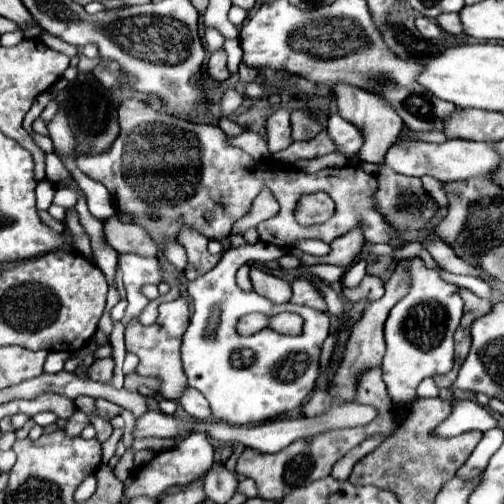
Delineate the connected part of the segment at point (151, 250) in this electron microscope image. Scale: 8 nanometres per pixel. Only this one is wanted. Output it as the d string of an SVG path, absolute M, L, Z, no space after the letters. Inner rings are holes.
M117 216L107 218L103 224L105 224L105 240L117 252L137 252L141 256L155 256L157 246L139 226L123 224Z

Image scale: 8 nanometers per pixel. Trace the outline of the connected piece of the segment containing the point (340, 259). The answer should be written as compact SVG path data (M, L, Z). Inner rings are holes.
M355 228L355 230L347 232L347 234L341 236L341 238L335 238L335 240L331 242L331 252L329 252L327 256L318 258L317 256L311 256L295 249L292 249L290 253L297 256L305 266L316 264L349 266L349 264L357 258L357 254L361 252L363 242L365 242L365 240L363 240L363 234L359 234L359 228Z

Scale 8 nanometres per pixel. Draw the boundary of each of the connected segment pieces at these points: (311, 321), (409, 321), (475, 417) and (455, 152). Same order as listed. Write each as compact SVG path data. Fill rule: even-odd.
M265 242L229 248L211 272L189 282L187 286L187 292L193 298L193 316L182 338L183 370L189 386L197 388L207 398L211 414L227 424L243 426L277 418L283 412L301 406L317 380L321 346L329 336L329 314L307 306L295 306L291 302L275 306L255 292L243 292L235 282L235 272L243 264L278 260L283 254L285 252L281 248L267 246ZM215 310L219 312L219 324L213 332L209 332L207 326ZM251 312L263 312L267 316L275 316L279 312L297 312L305 320L303 332L291 336L263 328L253 336L241 336L237 332L237 322L241 316Z
M421 258L409 260L411 290L393 306L385 322L387 350L383 356L383 380L393 402L409 406L417 394L417 384L435 374L447 374L453 368L453 334L463 314L463 300L457 294L455 284L447 284L439 278L437 270L427 268Z
M459 400L453 404L449 418L443 420L433 430L433 434L441 436L441 438L451 438L451 436L457 436L457 434L463 434L469 430L487 432L495 426L497 426L497 420L491 416L491 412L485 406L481 406L473 400Z
M403 140L395 142L387 152L387 166L393 168L399 174L405 176L433 176L441 182L455 182L455 180L467 180L475 176L487 176L497 164L501 156L495 154L495 150L487 142L471 142L471 140L447 140L443 144L431 144L431 142L415 142L415 140Z

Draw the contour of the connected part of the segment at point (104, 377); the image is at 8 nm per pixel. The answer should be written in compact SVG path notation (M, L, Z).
M103 358L103 360L95 360L89 368L89 376L95 382L111 382L113 378L113 358Z

